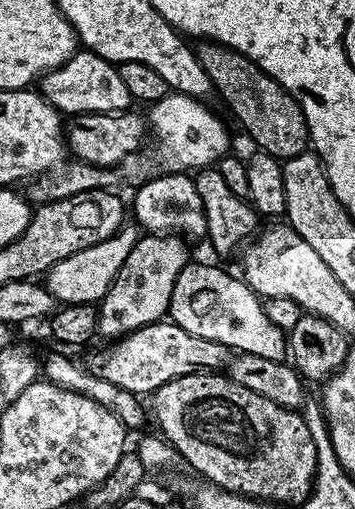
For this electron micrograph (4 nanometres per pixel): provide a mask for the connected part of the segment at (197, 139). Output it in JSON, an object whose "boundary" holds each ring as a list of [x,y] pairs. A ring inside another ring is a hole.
{"boundary":[[[171,92],[150,105],[149,136],[155,139],[155,149],[144,160],[136,159],[136,164],[128,163],[127,180],[131,186],[138,185],[152,174],[181,172],[206,168],[212,162],[218,162],[228,155],[231,136],[223,128],[211,124],[211,112],[204,101],[186,96],[180,92]]]}

